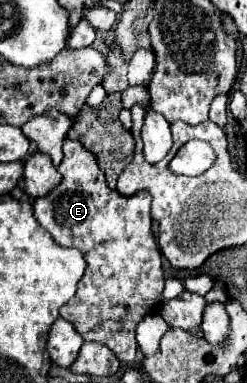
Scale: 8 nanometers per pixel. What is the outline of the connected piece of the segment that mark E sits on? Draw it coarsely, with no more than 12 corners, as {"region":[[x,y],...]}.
{"region":[[65,140],[37,222],[87,270],[61,306],[133,362],[165,278],[151,196],[111,190]]}

